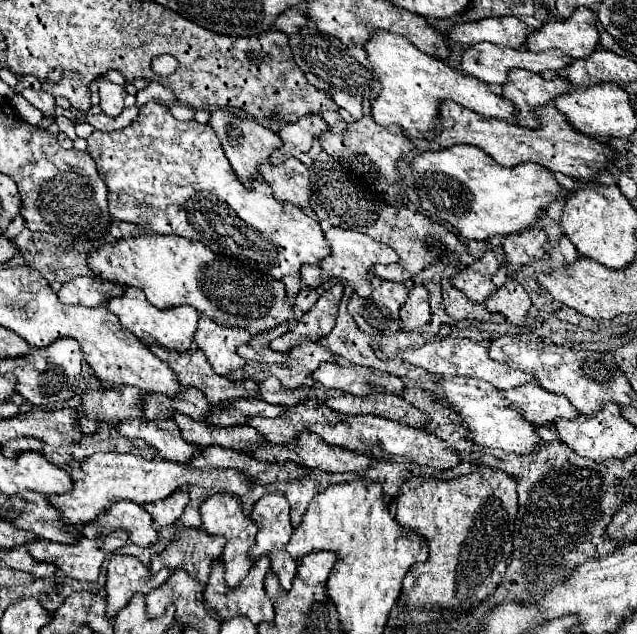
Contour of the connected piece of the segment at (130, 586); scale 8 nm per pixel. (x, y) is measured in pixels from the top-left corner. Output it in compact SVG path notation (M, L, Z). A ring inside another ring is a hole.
M115 554L107 566L107 618L115 618L119 610L127 606L127 602L135 594L147 594L153 588L161 586L169 578L169 570L161 568L157 574L151 574L137 558Z

